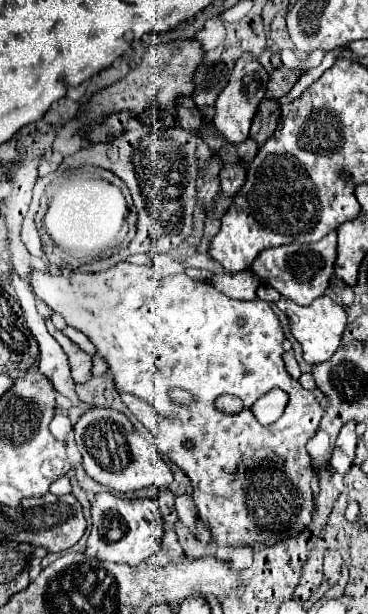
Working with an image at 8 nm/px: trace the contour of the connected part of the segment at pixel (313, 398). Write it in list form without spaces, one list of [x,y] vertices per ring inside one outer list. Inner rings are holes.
[[[128,261],[114,265],[104,273],[72,273],[72,277],[34,269],[32,289],[40,301],[62,315],[70,327],[88,335],[98,347],[100,355],[108,361],[116,389],[130,413],[152,431],[156,447],[192,481],[192,499],[198,509],[198,521],[210,529],[216,545],[258,549],[306,531],[314,511],[314,471],[306,443],[314,437],[318,423],[326,413],[326,407],[322,407],[324,393],[320,389],[306,391],[288,375],[282,359],[284,331],[266,301],[230,299],[212,283],[194,281],[186,273],[156,279],[148,267],[144,269]],[[170,387],[190,391],[196,397],[196,403],[172,403],[168,397]],[[274,387],[286,391],[290,401],[278,421],[260,425],[250,407]],[[224,393],[238,395],[244,409],[232,417],[218,411],[214,401]],[[226,457],[232,459],[232,465],[226,465]]]

